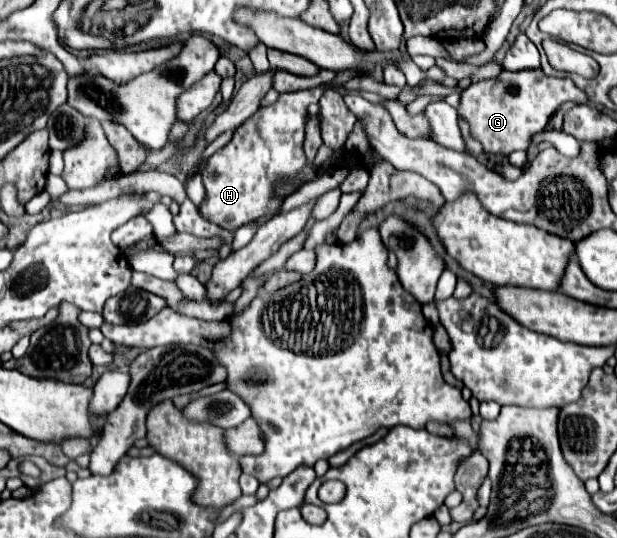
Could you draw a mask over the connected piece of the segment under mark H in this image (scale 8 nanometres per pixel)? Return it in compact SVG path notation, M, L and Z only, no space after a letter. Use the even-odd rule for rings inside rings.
M321 84L311 90L281 94L273 106L259 108L249 120L245 120L245 124L237 128L233 140L209 158L203 170L207 198L199 208L209 222L215 222L229 230L237 230L239 226L261 216L271 216L283 202L273 192L273 184L277 178L287 178L299 184L301 180L315 180L325 170L331 152L319 152L315 162L307 164L303 138L307 106L317 104L327 88L329 84Z

